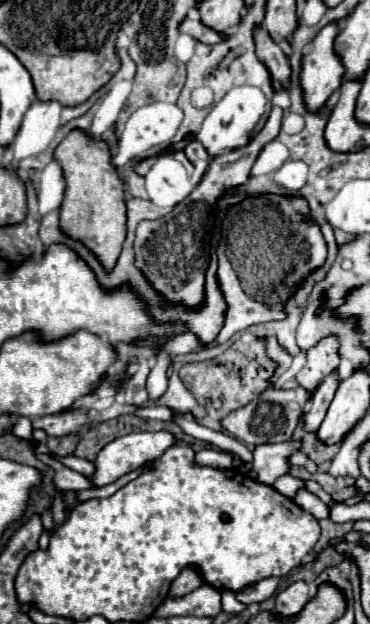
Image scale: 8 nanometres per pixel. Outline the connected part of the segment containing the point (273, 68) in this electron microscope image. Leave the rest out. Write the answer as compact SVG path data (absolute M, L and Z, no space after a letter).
M255 26L253 40L255 40L257 56L265 64L271 78L275 78L279 82L289 80L291 68L289 68L289 62L287 62L287 54L279 48L279 44L273 42L273 38L261 26Z

